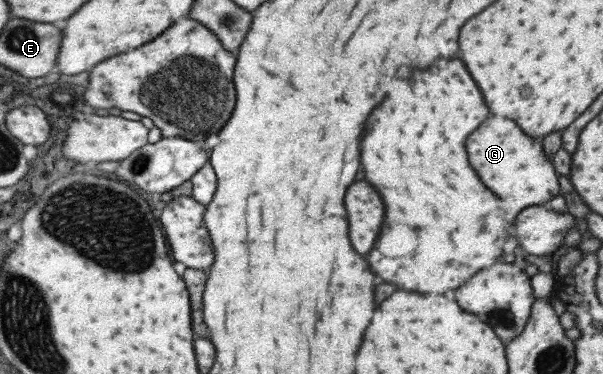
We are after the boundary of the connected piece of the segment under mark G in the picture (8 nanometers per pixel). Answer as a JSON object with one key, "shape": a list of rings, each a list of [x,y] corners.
{"shape":[[[484,119],[474,133],[466,137],[466,155],[470,167],[478,171],[478,179],[482,179],[482,183],[490,187],[494,195],[500,195],[498,201],[508,209],[510,215],[516,215],[526,206],[543,205],[544,201],[558,195],[556,173],[544,157],[540,143],[526,137],[510,119]]]}

